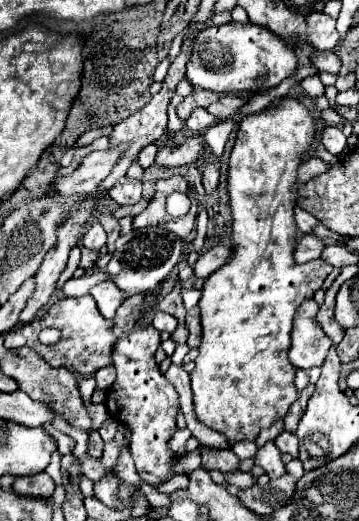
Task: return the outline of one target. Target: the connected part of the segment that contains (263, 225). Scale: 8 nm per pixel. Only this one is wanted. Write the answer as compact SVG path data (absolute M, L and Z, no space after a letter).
M285 96L277 106L241 118L237 138L229 154L227 192L233 254L229 262L215 270L201 288L199 308L203 338L199 356L195 358L195 370L191 372L191 388L199 420L209 428L223 432L231 444L237 440L255 440L263 428L281 420L291 402L297 400L299 392L293 386L295 368L287 358L293 316L305 300L313 298L327 274L333 270L333 266L325 264L321 258L300 265L293 260L297 244L295 208L299 206L297 168L303 164L303 156L311 150L313 140L315 118L297 98Z

